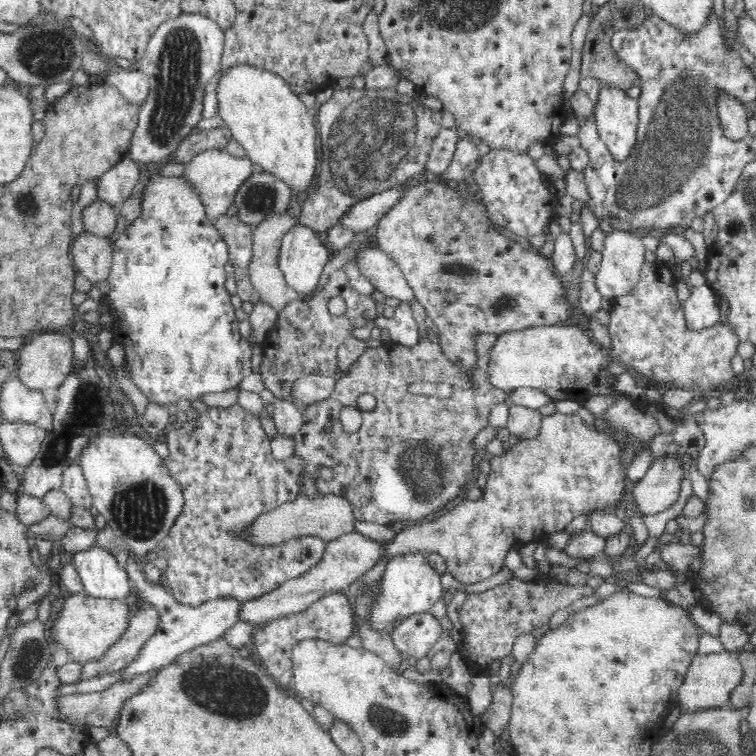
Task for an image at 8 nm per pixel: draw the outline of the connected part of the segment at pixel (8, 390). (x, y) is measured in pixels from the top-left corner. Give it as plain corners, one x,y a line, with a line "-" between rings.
15,376
3,384
1,407
6,423
34,424
43,429
50,423
50,410
42,390
26,386

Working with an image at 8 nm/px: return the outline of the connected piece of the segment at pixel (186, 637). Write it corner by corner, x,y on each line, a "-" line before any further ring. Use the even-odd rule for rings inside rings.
129,560
128,566
125,568
129,574
132,588
138,590
143,598
144,603
154,605
161,613
161,623
156,634
149,638
140,651
140,654
135,658
133,663
122,671
123,677
132,676
136,672
146,672
152,670
156,666
168,664
174,656
196,649
197,646
213,643
217,639
222,638
227,630
230,630
241,620
241,611
244,608
244,602
236,599
236,597
219,597
208,600
199,606
189,606
177,603
175,598
164,587
154,586
152,582
147,581
145,573
138,569
136,564

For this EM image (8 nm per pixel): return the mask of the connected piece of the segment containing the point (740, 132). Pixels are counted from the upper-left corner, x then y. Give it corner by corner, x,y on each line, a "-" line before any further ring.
722,97
719,100
718,115
722,119
723,134
727,139
740,142
748,136
750,116
748,107
742,107
732,97

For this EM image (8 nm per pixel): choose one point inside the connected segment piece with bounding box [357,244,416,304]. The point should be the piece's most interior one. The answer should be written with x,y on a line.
387,278

